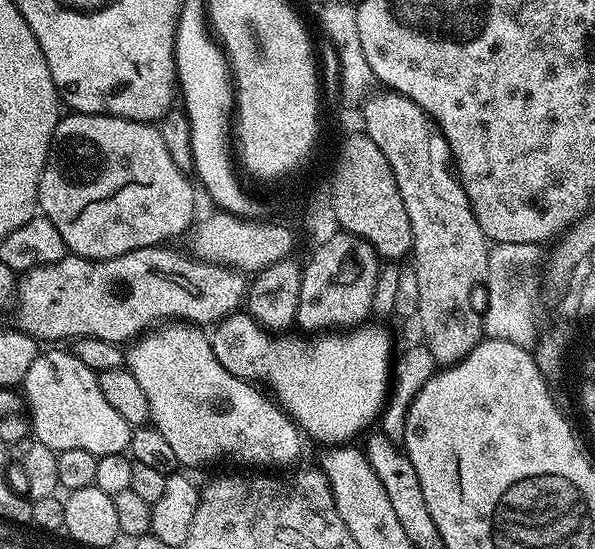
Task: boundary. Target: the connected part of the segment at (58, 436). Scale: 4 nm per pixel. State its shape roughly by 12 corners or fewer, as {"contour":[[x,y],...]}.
{"contour":[[71,350],[23,379],[34,439],[126,453],[132,425]]}

